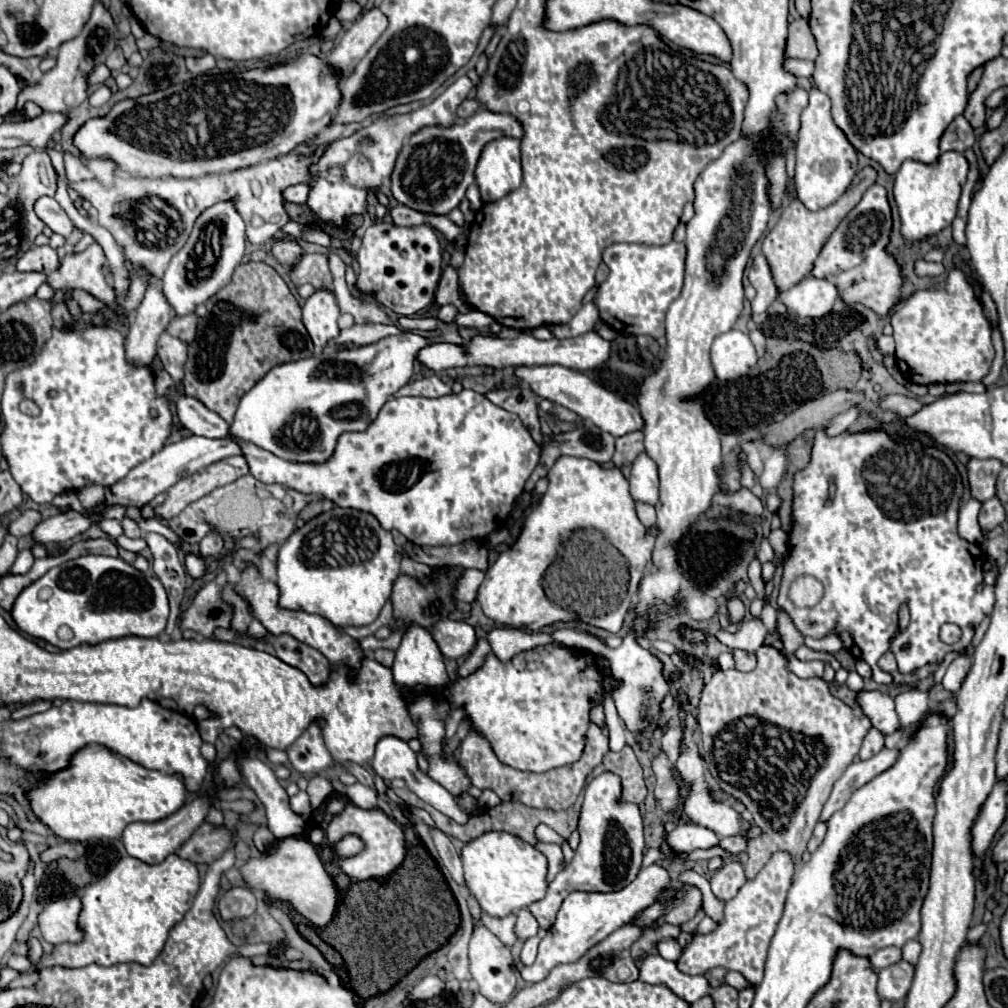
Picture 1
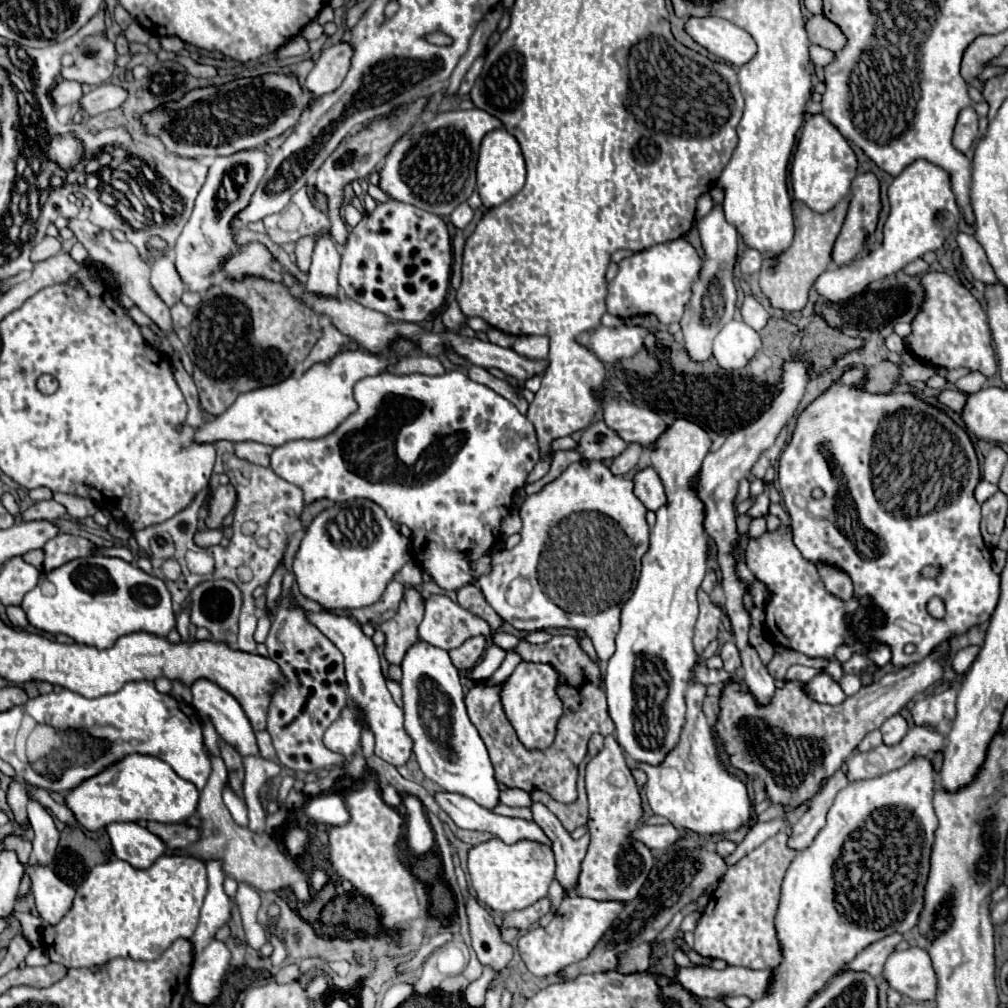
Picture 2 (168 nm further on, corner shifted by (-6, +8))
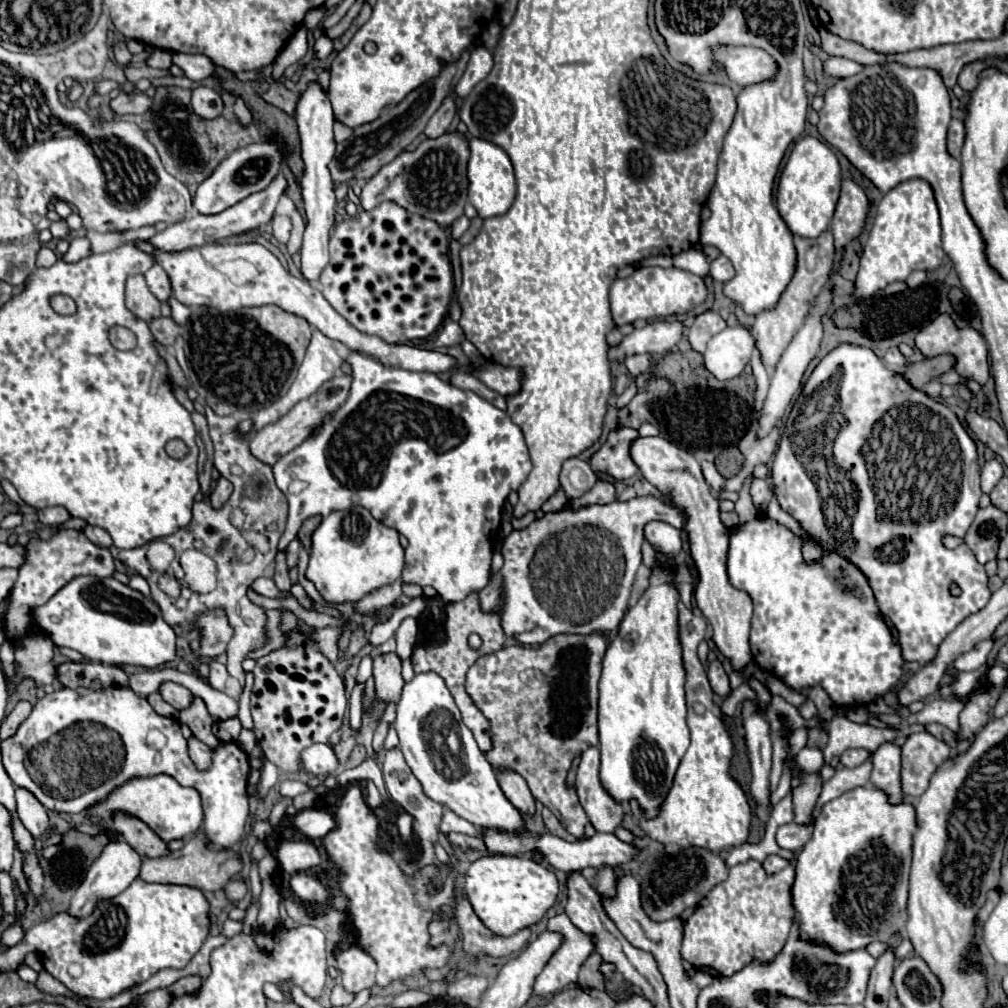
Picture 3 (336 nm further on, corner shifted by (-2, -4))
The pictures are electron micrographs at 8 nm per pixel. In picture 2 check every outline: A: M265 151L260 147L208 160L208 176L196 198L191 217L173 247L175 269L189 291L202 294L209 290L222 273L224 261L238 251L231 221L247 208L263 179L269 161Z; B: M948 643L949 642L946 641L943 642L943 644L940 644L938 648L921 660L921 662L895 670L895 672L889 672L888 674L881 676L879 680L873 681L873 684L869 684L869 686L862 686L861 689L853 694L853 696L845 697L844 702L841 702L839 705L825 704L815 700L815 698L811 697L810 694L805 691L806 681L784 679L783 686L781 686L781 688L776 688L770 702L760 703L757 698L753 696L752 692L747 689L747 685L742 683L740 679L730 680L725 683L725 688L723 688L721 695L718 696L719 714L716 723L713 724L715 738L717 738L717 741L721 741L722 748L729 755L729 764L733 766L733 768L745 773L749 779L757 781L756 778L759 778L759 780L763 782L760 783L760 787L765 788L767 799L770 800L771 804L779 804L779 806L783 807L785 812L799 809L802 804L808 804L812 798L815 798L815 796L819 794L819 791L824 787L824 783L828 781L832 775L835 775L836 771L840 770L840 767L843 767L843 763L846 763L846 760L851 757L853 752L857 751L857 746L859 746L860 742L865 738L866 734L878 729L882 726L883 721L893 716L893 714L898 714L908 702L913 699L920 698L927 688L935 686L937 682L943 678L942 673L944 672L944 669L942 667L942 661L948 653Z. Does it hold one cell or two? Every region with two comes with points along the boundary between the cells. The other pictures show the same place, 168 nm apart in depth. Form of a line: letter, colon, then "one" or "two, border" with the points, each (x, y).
A: one
B: one

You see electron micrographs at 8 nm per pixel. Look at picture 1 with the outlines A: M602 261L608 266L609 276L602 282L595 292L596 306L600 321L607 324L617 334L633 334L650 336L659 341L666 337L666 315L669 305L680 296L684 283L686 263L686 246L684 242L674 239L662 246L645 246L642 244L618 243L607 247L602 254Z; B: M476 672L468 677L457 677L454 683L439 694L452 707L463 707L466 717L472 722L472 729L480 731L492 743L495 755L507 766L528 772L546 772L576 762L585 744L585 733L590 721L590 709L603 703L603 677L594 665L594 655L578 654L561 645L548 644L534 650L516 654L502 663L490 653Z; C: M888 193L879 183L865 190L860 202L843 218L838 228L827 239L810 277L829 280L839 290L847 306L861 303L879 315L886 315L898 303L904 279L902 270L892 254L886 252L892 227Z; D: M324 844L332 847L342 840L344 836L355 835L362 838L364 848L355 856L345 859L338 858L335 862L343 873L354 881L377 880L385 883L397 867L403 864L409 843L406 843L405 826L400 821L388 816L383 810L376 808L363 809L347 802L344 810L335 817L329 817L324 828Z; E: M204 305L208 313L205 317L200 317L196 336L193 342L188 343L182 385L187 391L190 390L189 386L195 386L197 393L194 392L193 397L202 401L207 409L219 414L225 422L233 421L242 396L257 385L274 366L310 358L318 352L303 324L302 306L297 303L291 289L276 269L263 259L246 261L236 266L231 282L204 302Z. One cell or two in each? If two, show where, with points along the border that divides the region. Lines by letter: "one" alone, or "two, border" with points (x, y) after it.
A: one
B: one
C: one
D: one
E: one

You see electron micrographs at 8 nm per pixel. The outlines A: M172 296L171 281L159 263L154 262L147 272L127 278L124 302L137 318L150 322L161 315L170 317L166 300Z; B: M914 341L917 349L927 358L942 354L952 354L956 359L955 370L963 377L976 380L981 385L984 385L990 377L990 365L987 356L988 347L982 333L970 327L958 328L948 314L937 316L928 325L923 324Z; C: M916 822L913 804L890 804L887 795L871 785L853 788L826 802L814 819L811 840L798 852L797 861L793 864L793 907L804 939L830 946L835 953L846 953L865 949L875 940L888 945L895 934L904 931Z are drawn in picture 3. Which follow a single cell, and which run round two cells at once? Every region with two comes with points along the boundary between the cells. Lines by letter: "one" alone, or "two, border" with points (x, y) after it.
A: two, border (143, 274), (146, 286), (160, 302), (162, 314)
B: one
C: one

